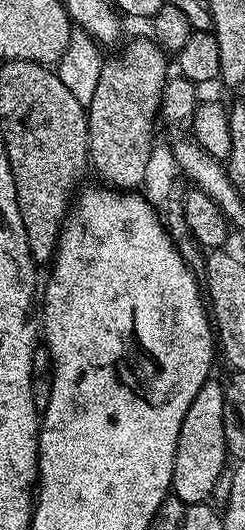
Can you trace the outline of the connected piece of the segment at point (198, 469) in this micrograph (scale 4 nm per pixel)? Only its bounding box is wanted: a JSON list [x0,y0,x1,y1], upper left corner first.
[171,378,227,505]

